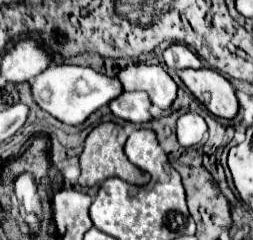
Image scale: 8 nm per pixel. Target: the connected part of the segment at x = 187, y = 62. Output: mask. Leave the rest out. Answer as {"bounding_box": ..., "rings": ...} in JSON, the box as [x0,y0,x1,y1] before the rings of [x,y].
{"bounding_box":[164,44,202,70],"rings":[[[170,44],[166,50],[164,50],[164,60],[166,60],[166,66],[172,68],[172,70],[184,70],[184,68],[202,68],[202,60],[184,44]]]}

